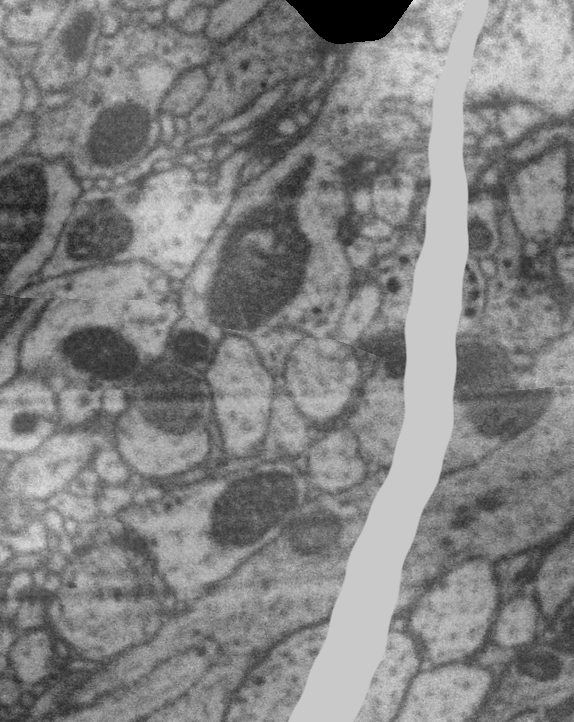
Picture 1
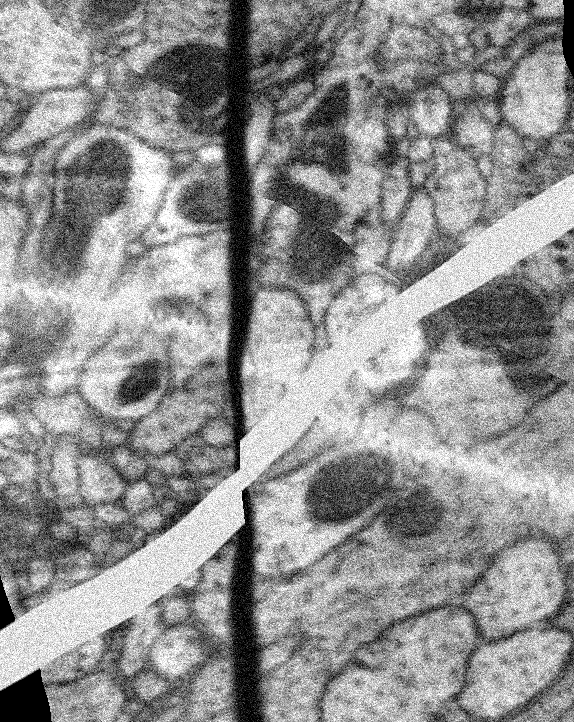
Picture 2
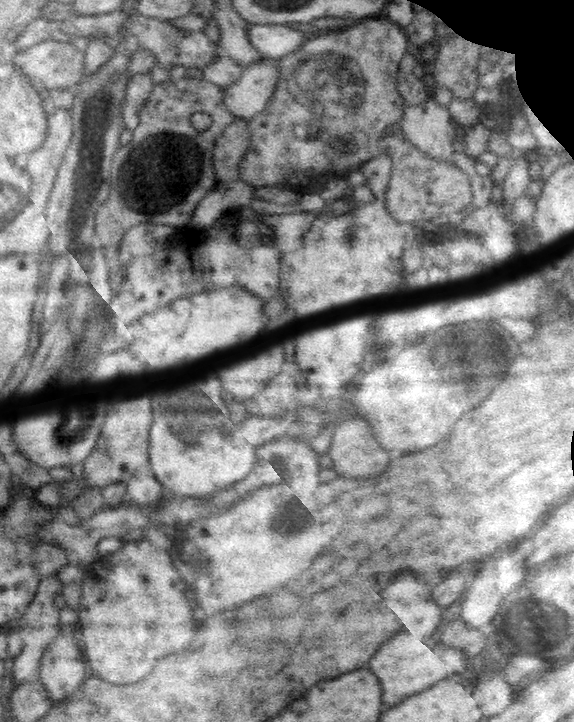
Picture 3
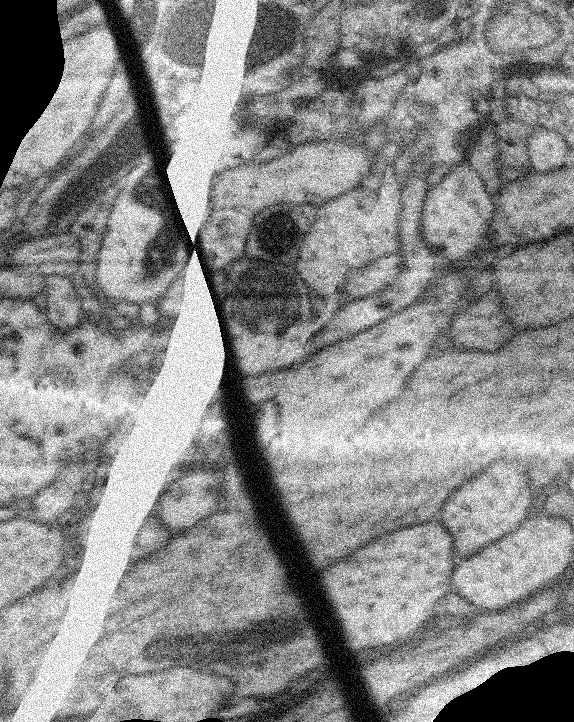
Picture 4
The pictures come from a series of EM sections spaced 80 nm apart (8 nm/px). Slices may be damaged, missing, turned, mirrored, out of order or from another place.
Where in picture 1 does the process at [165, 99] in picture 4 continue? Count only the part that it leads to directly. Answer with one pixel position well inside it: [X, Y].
[114, 117]

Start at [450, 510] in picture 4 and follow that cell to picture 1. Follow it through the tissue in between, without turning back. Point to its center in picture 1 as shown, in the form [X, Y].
[454, 619]

